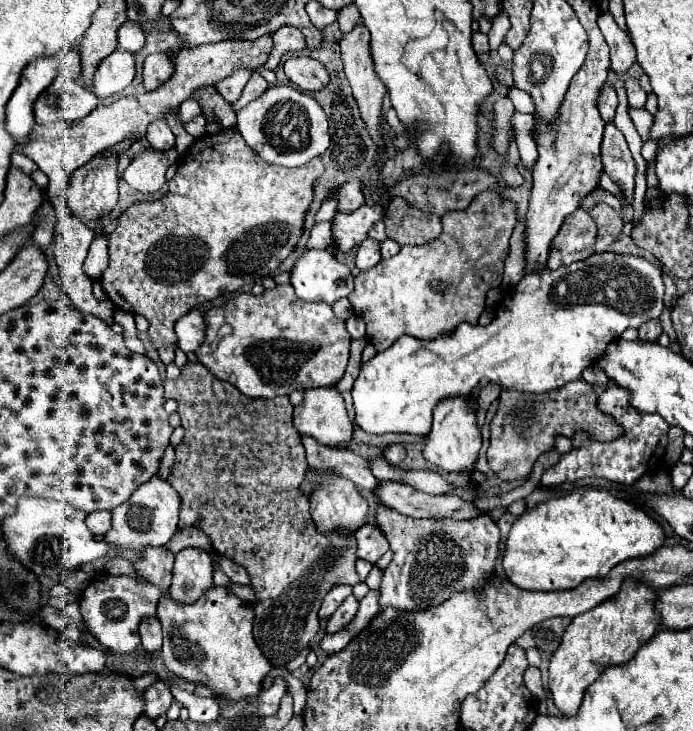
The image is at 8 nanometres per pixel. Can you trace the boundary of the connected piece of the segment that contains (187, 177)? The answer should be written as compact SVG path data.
M231 127L231 129L221 129L219 133L203 133L201 137L195 139L197 143L193 143L193 147L189 147L189 151L183 155L181 165L175 173L175 177L169 181L169 191L153 203L133 203L121 217L119 217L119 225L117 229L109 235L109 267L103 271L101 275L101 287L107 293L107 297L113 301L113 305L121 311L127 313L135 313L135 315L143 315L149 321L149 335L151 341L157 349L167 347L167 345L177 345L177 337L173 331L173 325L179 317L183 317L185 313L189 313L193 307L207 303L219 295L223 295L225 291L233 293L239 287L247 285L247 283L257 283L261 281L261 277L273 275L277 271L277 267L281 265L283 259L287 259L287 255L295 249L295 245L299 243L301 235L303 235L303 221L305 221L305 213L311 205L313 199L313 183L323 175L325 167L321 157L309 161L307 165L295 167L295 169L287 169L287 167L279 167L279 165L271 165L265 163L253 149L247 147L247 143L241 139L241 133Z

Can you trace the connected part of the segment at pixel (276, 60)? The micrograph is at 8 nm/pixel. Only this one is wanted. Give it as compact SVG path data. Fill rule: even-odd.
M289 25L279 27L279 31L273 33L273 39L275 39L275 49L273 49L269 61L265 63L267 69L275 69L281 63L281 57L285 53L295 53L295 51L301 51L307 47L301 31L297 31L295 27L289 27Z

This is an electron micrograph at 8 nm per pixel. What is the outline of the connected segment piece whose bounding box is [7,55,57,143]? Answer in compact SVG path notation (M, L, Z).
M51 55L49 59L37 59L29 63L29 67L25 67L21 73L21 83L7 103L7 131L17 143L21 143L31 133L35 123L33 103L39 93L49 87L55 75L57 55Z

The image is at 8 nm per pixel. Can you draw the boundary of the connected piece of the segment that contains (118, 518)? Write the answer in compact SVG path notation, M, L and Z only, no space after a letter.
M153 477L145 485L141 485L127 503L121 507L115 507L111 511L111 531L105 533L103 541L129 547L129 549L141 549L141 547L161 547L165 545L173 533L177 531L179 521L179 507L181 497L173 491L173 487L167 485L161 477Z

